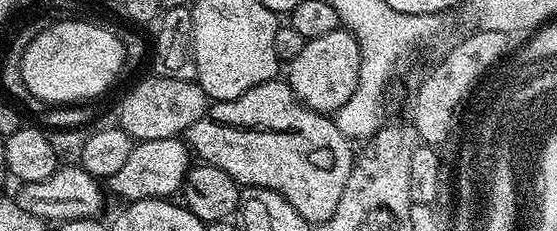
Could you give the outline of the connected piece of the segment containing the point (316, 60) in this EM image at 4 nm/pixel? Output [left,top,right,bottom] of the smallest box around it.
[285,28,359,114]

